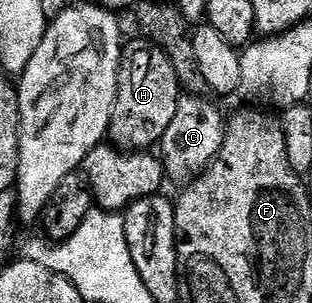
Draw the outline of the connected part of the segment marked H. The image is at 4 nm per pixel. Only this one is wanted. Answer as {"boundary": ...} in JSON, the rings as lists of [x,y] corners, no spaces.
{"boundary":[[[144,38],[136,39],[130,44],[128,41],[121,49],[121,69],[117,75],[117,97],[109,118],[108,139],[114,148],[119,148],[122,152],[144,152],[160,145],[163,134],[167,134],[167,126],[171,126],[171,118],[175,118],[177,103],[183,95],[183,89],[177,80],[171,58],[167,58],[167,54],[163,54],[163,50],[157,44],[152,44]]]}

